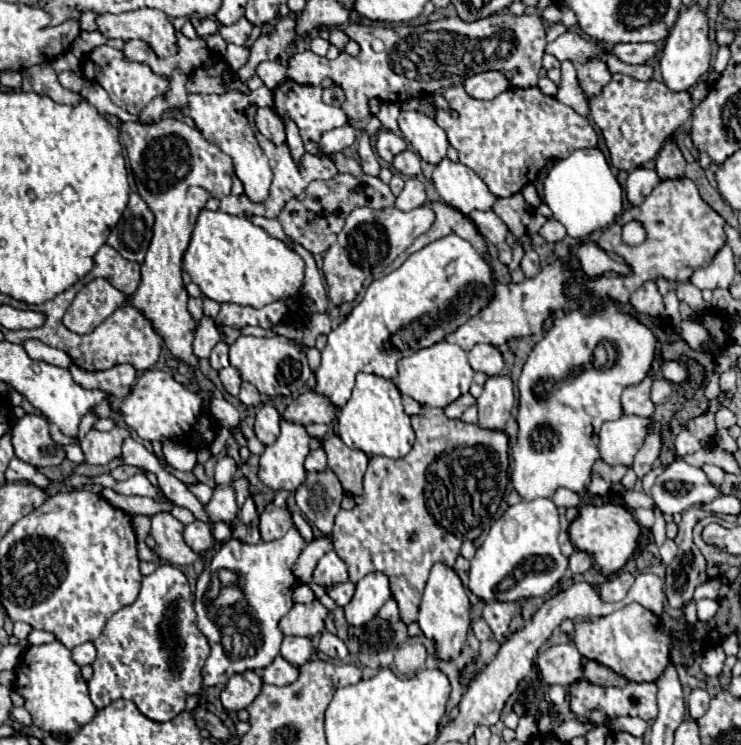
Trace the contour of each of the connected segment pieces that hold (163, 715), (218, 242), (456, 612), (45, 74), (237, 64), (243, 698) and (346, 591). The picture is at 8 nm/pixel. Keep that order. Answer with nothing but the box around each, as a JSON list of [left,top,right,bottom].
[[89,565,209,721],[183,209,305,309],[419,563,469,661],[23,63,83,105],[223,45,249,71],[221,671,261,711],[327,581,355,607]]

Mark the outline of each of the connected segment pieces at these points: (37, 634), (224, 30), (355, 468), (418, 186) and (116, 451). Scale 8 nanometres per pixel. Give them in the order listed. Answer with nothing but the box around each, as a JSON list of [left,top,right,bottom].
[[27,631,55,645],[221,17,251,45],[323,435,367,495],[395,177,427,211],[81,427,129,465]]

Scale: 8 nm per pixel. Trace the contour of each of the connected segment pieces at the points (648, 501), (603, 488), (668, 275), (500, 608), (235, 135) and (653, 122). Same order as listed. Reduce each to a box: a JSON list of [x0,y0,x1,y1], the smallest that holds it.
[[623,491,655,509],[587,475,611,497],[583,179,725,303],[483,603,515,641],[175,85,273,203],[589,73,693,171]]

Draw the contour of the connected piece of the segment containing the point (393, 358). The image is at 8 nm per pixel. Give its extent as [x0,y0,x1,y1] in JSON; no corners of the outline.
[313,235,491,409]

